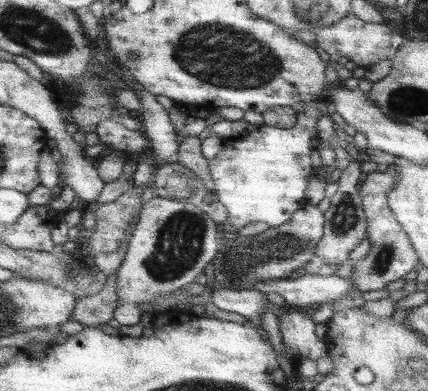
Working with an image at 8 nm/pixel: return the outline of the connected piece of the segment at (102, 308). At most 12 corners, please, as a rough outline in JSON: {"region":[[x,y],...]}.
{"region":[[117,274],[75,302],[71,320],[96,328],[113,319]]}

